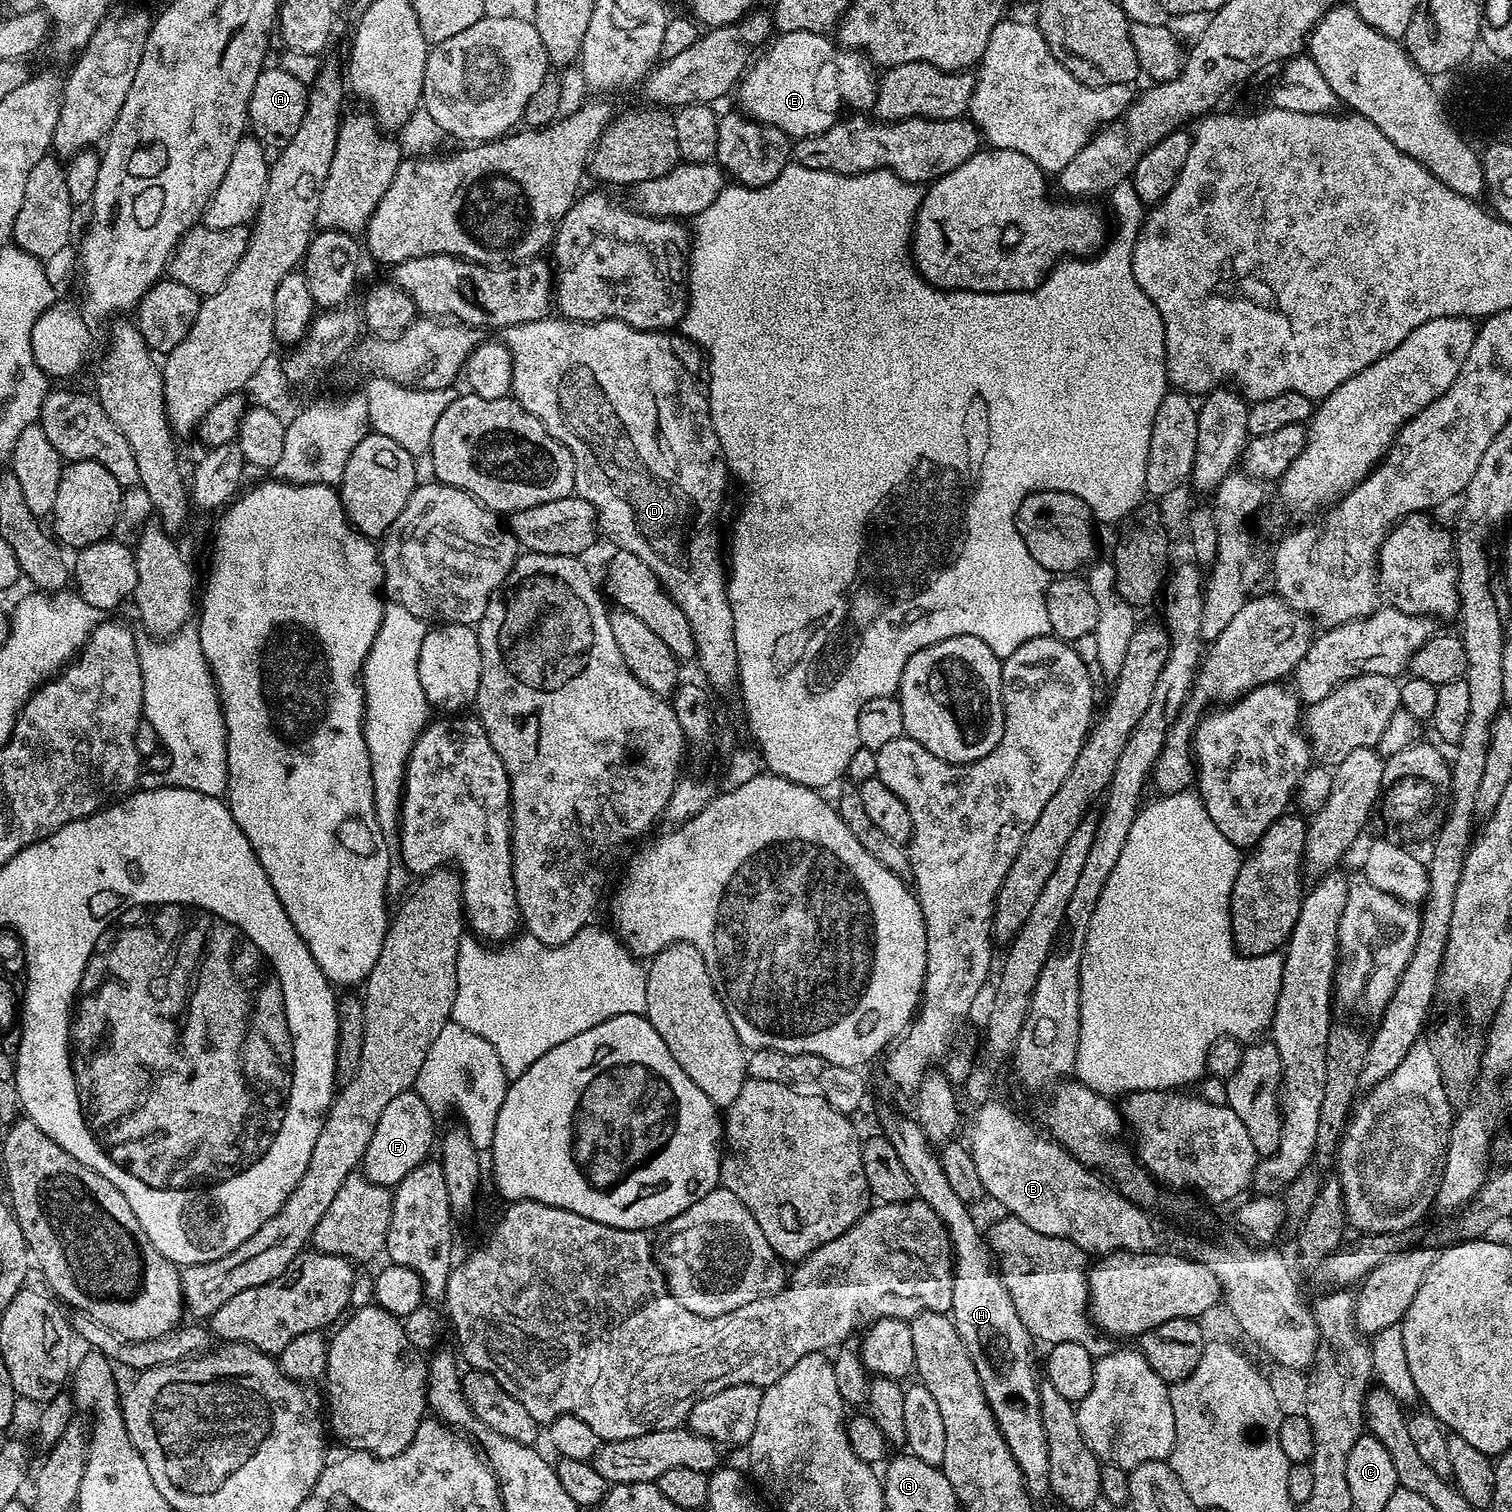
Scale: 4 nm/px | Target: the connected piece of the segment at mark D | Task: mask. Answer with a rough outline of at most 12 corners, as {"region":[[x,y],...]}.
{"region":[[503,329],[575,495],[738,684],[730,473],[671,335]]}

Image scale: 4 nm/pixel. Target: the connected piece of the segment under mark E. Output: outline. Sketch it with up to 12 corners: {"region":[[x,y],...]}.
{"region":[[818,32],[777,35],[739,107],[789,138],[871,109],[865,57]]}

